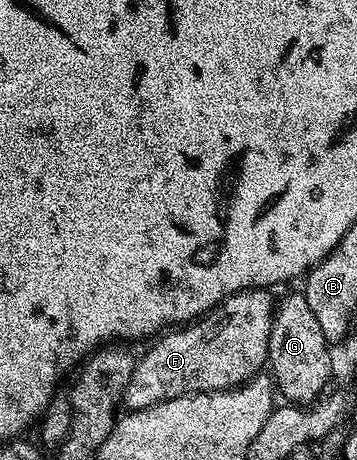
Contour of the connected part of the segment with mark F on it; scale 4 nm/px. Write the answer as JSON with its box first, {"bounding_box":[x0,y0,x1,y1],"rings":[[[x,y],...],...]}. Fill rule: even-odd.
{"bounding_box":[124,288,276,410],"rings":[[[243,288],[241,292],[233,292],[233,294],[226,297],[221,304],[216,305],[215,308],[211,308],[205,316],[200,316],[197,320],[192,320],[185,326],[174,326],[169,330],[163,331],[161,335],[151,343],[155,344],[152,345],[143,356],[141,353],[141,355],[137,357],[134,365],[134,373],[126,387],[126,395],[124,397],[125,407],[130,410],[150,408],[154,404],[159,404],[172,398],[180,398],[191,392],[222,392],[225,388],[236,388],[240,384],[245,384],[246,381],[252,379],[252,377],[259,375],[259,373],[267,367],[270,354],[270,332],[273,330],[274,310],[276,307],[275,297],[270,297],[270,294],[271,293],[264,288]]]}

